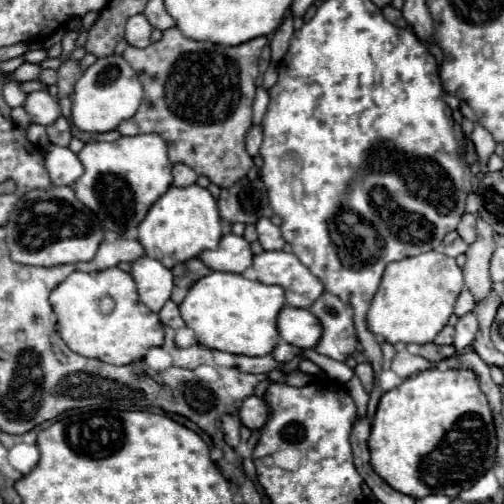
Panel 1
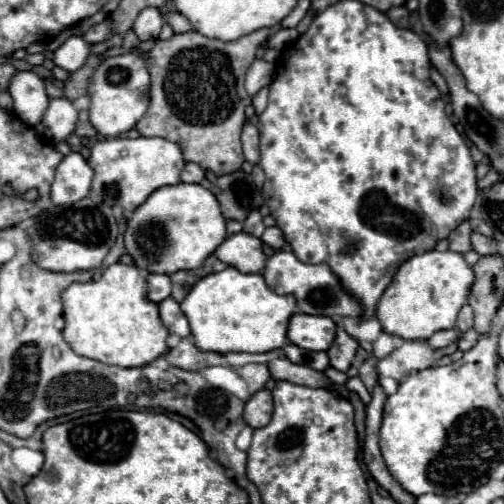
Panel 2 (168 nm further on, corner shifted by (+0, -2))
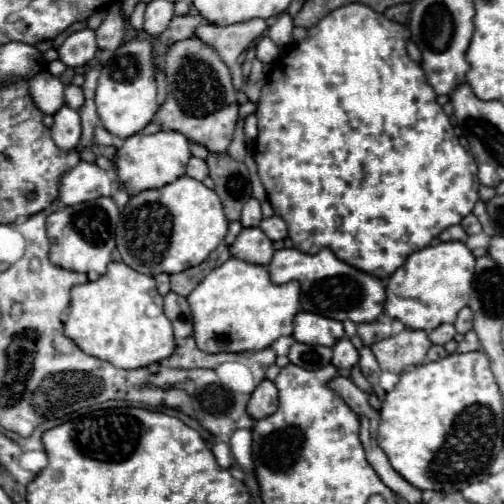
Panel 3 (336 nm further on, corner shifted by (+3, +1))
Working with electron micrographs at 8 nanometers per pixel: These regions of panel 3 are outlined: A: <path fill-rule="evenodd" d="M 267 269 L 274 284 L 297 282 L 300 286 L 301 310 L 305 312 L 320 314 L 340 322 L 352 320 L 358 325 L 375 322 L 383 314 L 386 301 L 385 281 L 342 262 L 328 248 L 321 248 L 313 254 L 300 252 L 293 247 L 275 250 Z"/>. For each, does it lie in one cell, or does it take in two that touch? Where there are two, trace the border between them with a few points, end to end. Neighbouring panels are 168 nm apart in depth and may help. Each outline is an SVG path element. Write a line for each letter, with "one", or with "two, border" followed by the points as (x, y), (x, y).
A: one

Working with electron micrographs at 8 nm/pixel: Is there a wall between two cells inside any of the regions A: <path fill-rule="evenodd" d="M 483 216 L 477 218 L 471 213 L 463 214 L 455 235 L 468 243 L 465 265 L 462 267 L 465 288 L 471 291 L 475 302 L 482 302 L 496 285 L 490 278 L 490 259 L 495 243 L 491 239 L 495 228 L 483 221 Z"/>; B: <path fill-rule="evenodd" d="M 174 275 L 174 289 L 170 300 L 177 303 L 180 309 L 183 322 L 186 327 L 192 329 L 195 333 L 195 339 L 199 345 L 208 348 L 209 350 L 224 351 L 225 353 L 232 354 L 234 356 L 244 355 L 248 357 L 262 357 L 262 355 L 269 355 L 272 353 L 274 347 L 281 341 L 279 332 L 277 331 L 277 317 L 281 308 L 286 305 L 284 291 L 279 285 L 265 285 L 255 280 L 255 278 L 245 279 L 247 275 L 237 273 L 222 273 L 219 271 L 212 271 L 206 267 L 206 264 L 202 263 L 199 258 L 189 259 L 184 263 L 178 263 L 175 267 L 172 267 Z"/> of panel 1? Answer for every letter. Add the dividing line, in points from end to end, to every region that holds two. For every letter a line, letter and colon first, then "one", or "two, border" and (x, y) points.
A: two, border (478, 218), (475, 224), (474, 241), (468, 244)
B: two, border (211, 273), (200, 278), (187, 291), (182, 301), (178, 304)

